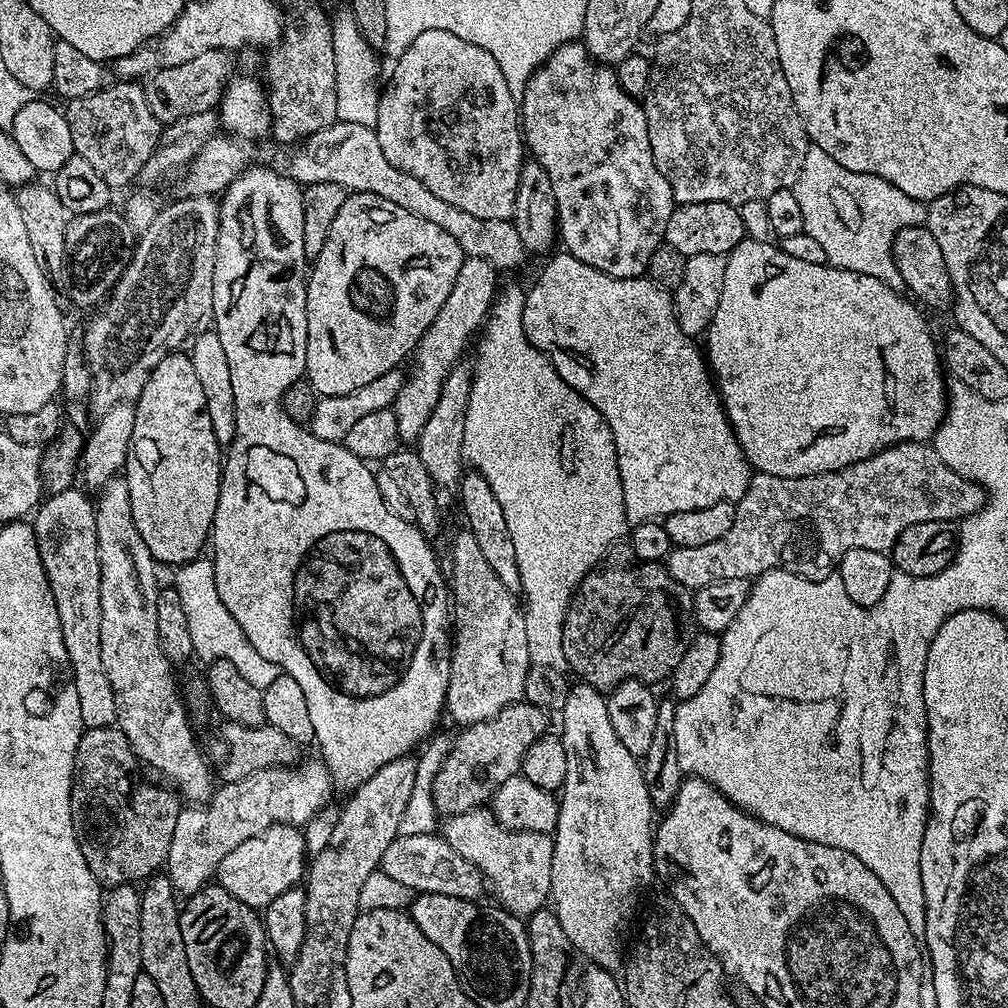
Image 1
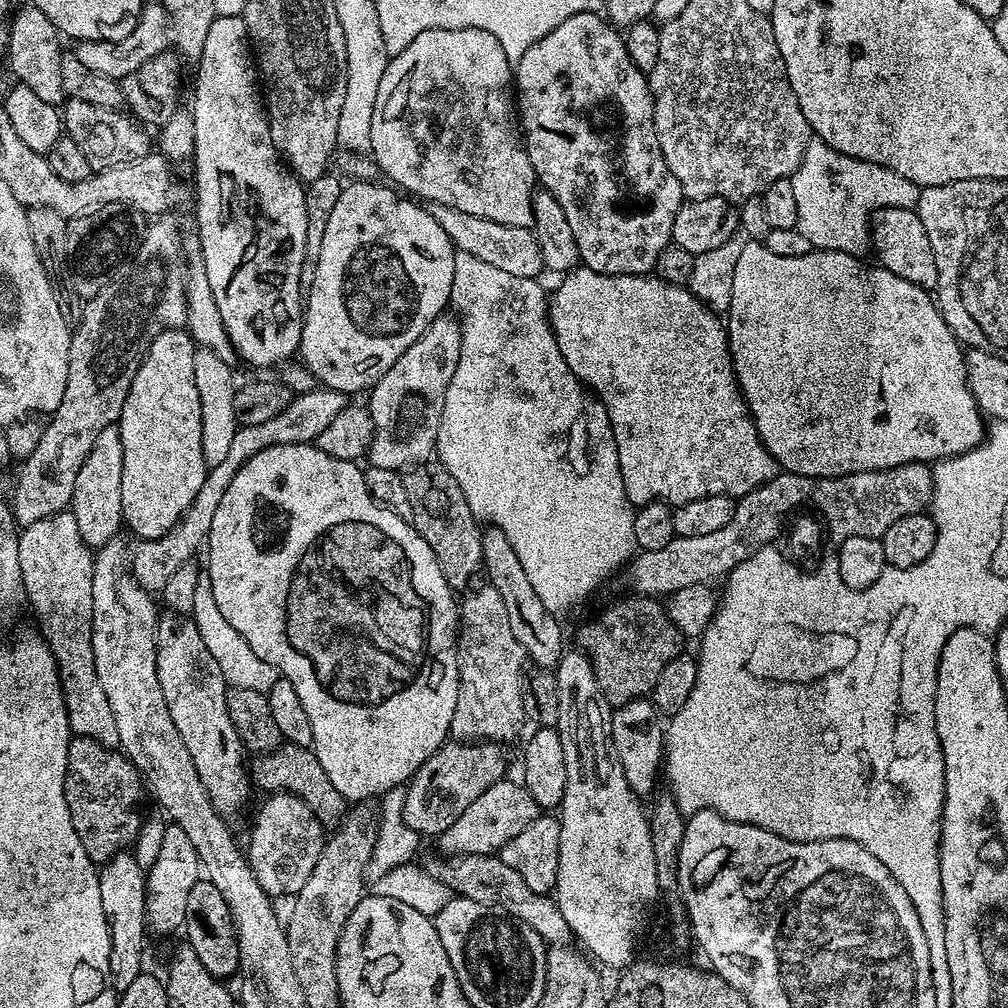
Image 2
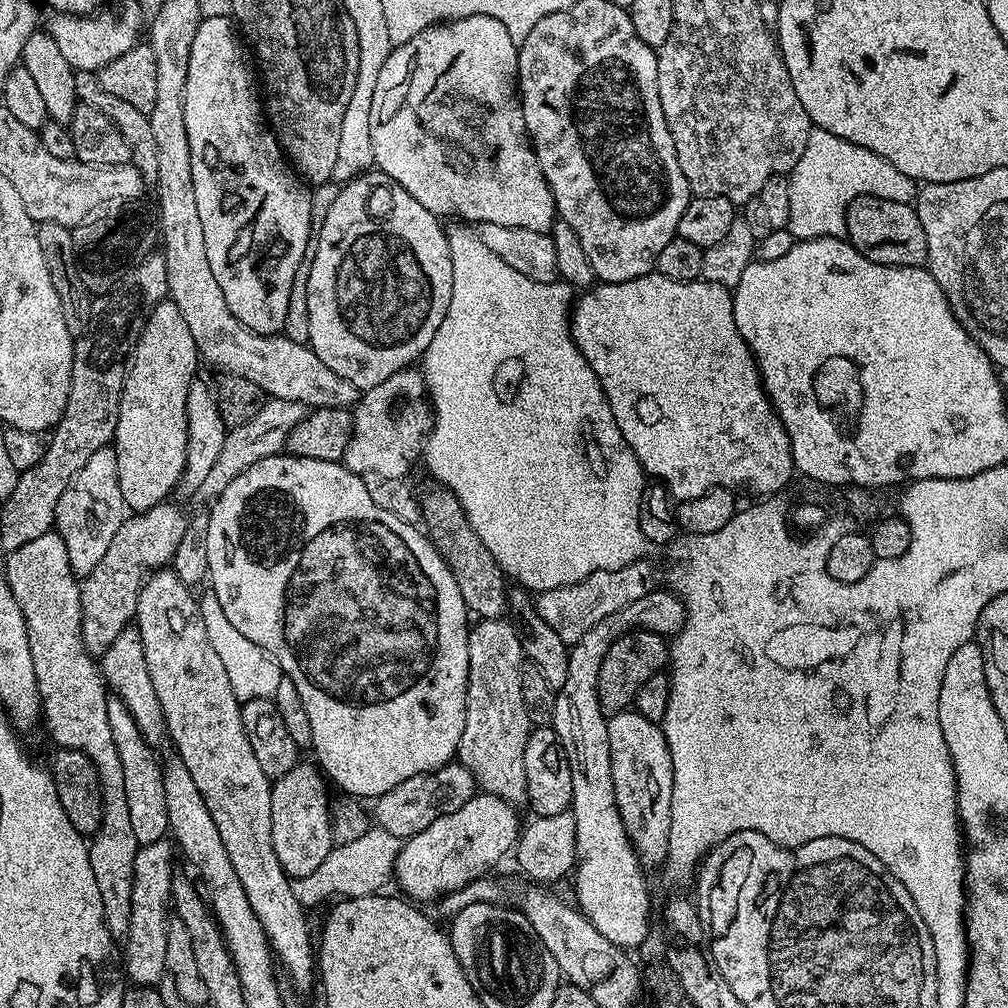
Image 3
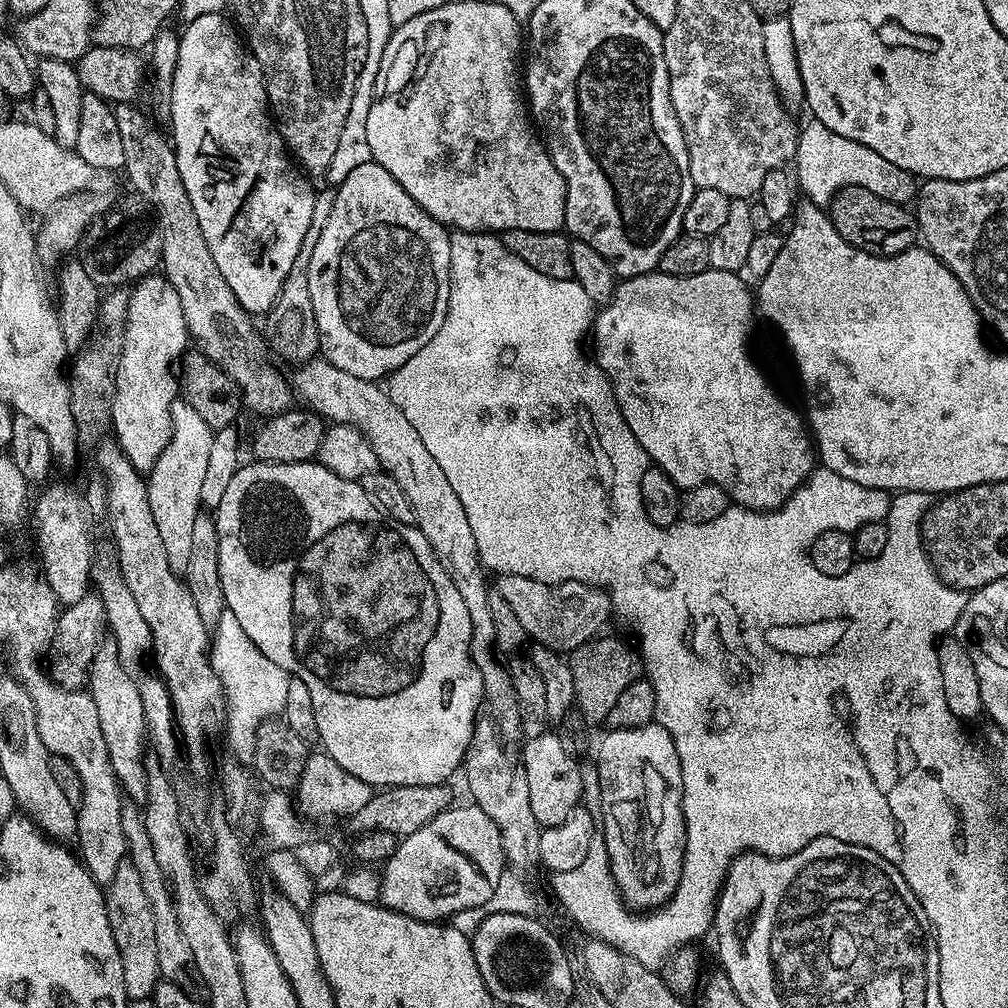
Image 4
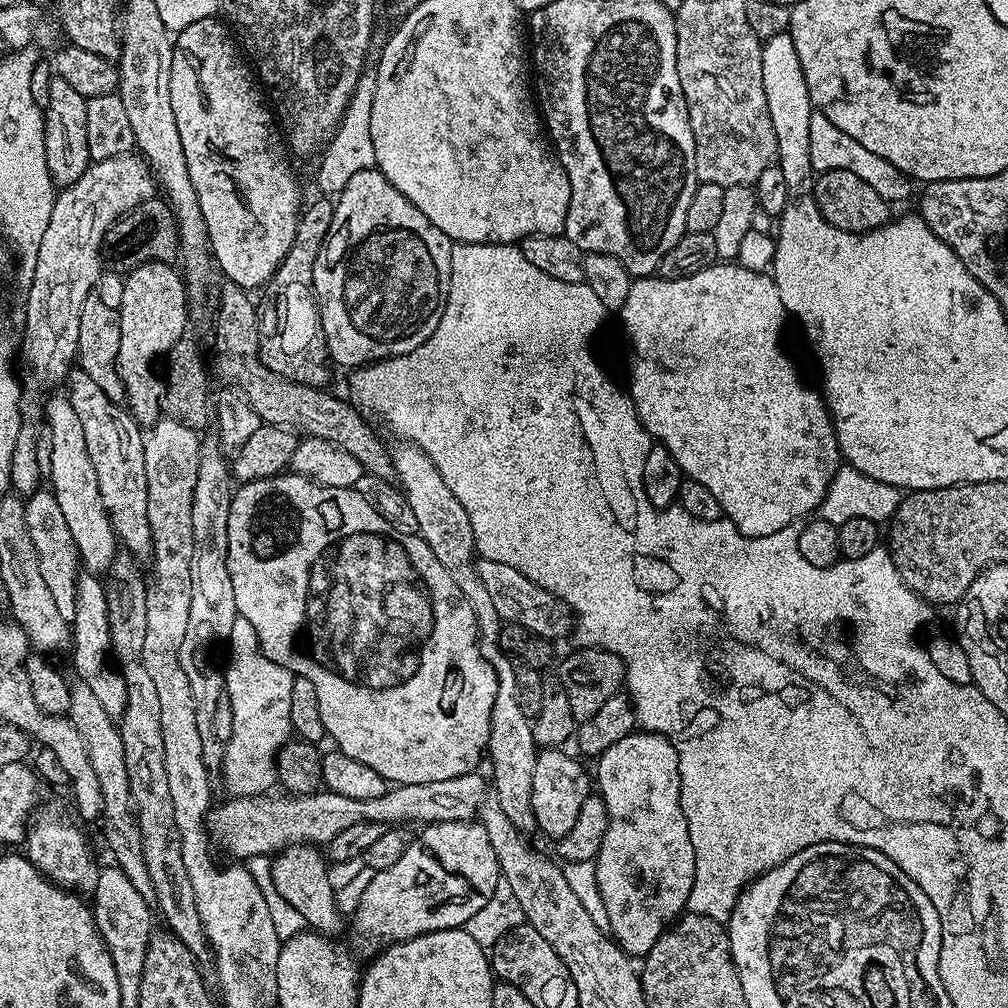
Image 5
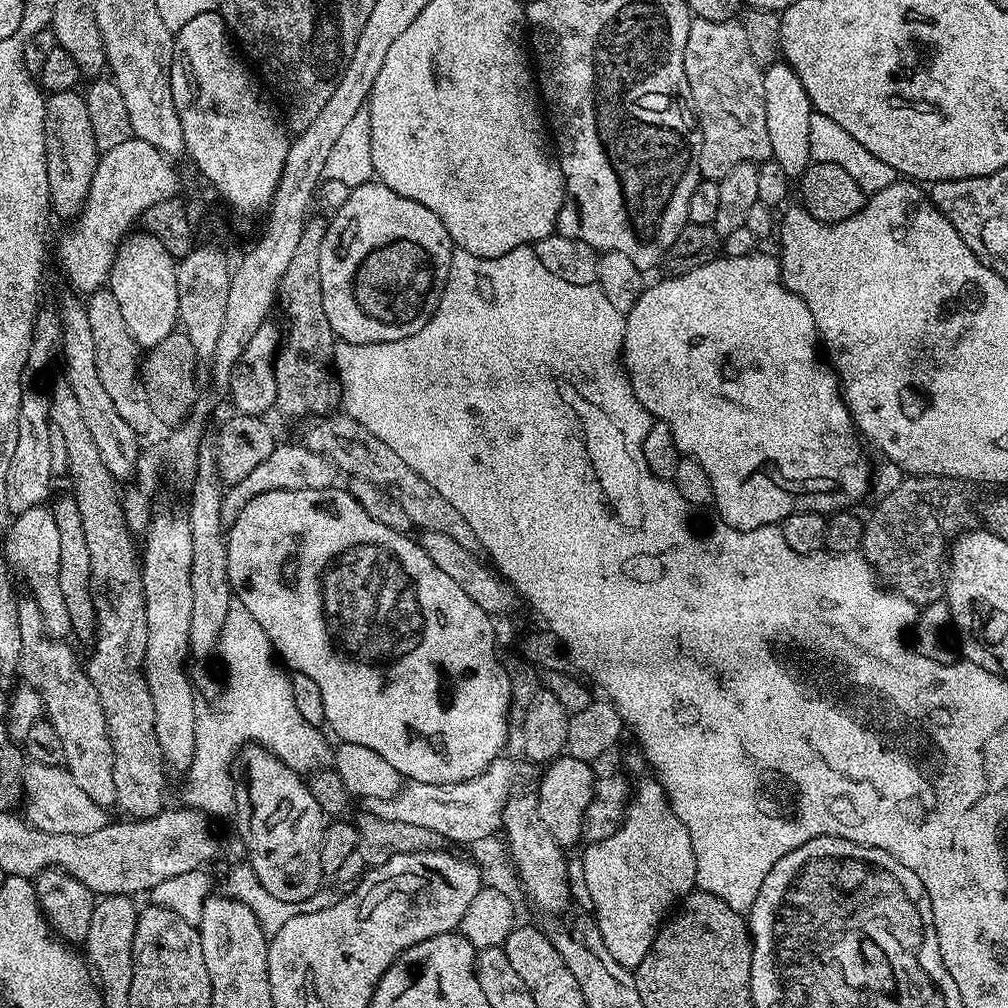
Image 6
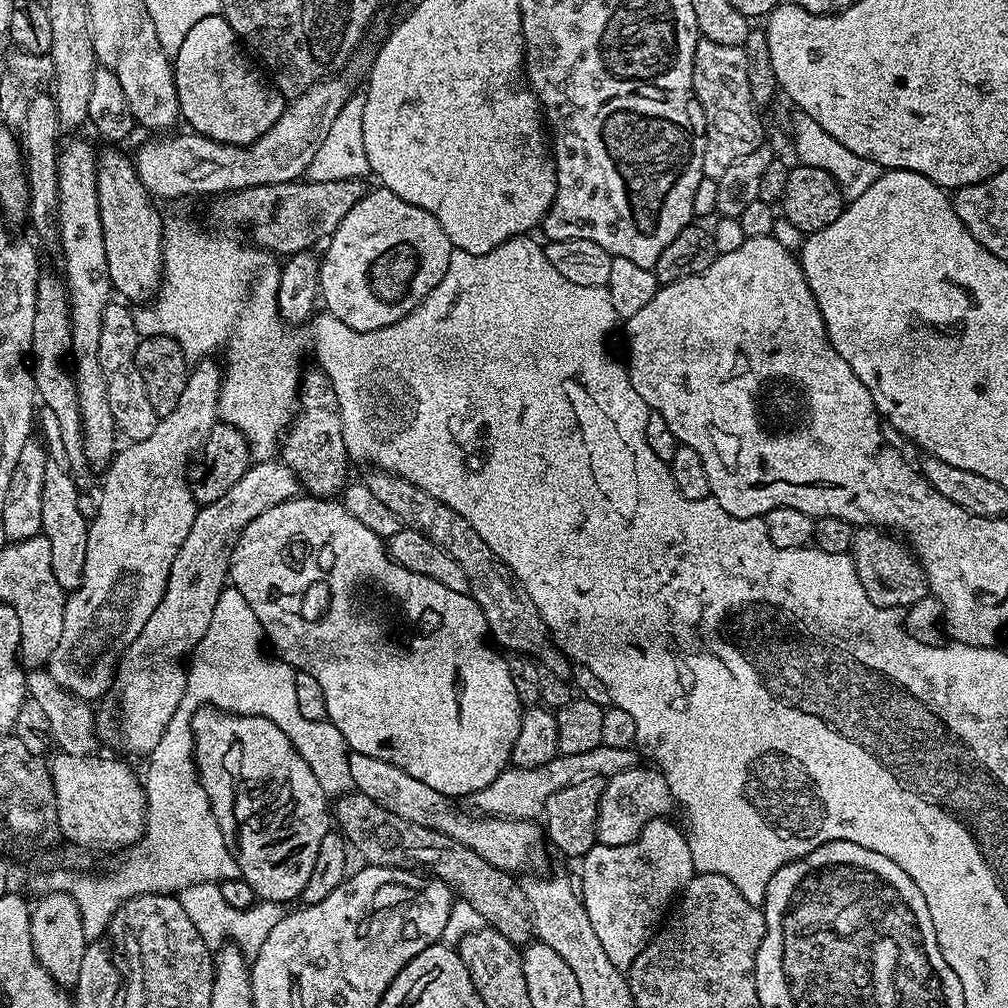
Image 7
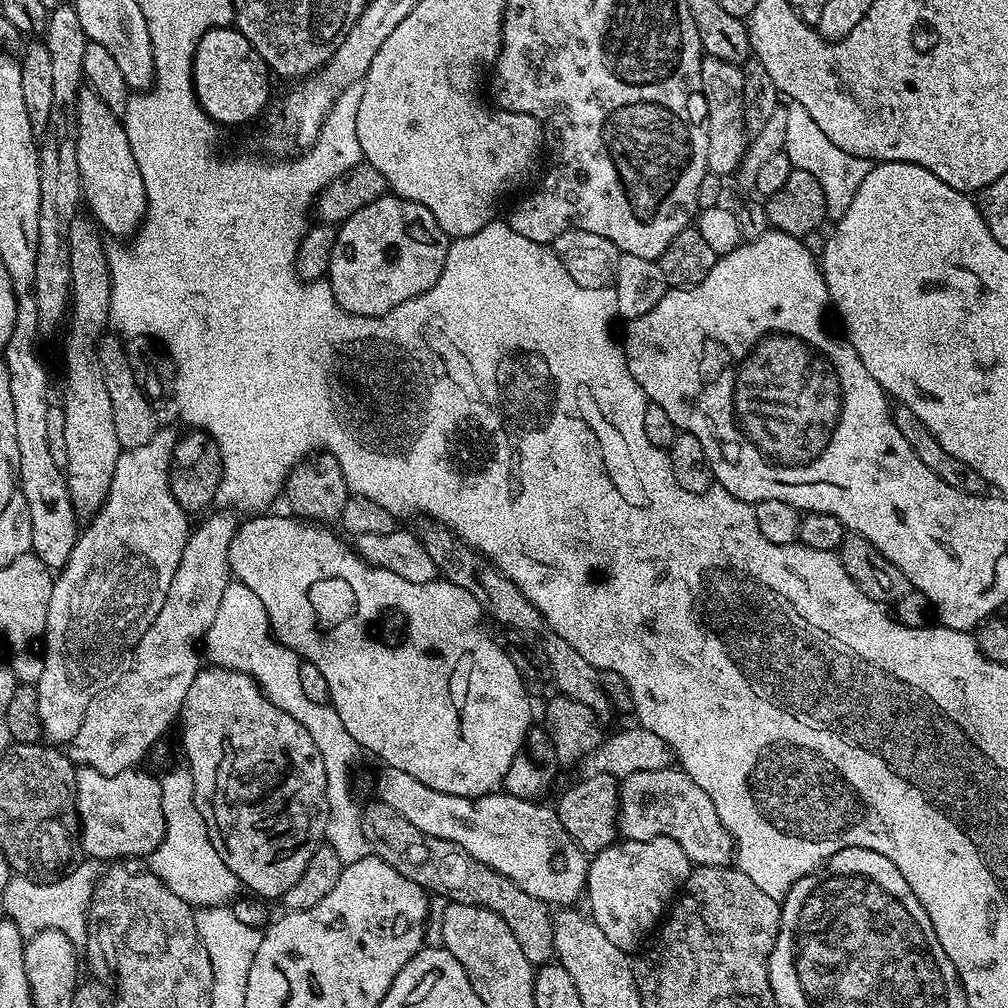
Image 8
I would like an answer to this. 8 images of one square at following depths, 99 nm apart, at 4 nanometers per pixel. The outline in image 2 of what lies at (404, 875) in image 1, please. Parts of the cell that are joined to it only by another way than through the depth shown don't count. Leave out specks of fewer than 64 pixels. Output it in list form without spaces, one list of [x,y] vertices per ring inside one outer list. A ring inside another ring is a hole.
[[[470,854],[439,859],[426,864],[426,871],[434,879],[441,880],[455,895],[470,898],[482,906],[499,908],[506,915],[530,926],[530,930],[538,933],[545,945],[568,944],[573,939],[570,926],[566,926],[566,918],[562,918],[562,910],[558,910],[555,899],[551,895],[530,890],[530,886],[522,882],[522,876],[506,866],[499,855]]]

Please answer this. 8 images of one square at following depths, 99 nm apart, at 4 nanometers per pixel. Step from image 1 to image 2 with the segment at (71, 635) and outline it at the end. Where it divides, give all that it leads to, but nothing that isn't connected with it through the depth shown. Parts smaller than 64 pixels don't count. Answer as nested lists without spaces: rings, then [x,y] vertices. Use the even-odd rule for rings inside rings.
[[[65,510],[50,518],[42,518],[42,522],[23,525],[18,542],[18,566],[22,570],[24,595],[27,603],[32,603],[36,611],[36,620],[40,623],[39,631],[43,639],[52,649],[53,656],[60,670],[60,679],[64,689],[64,700],[68,703],[68,725],[77,736],[94,738],[102,746],[116,748],[119,745],[118,726],[114,722],[114,713],[110,710],[110,702],[106,702],[106,694],[102,690],[102,682],[98,682],[98,670],[94,670],[94,646],[92,645],[92,579],[94,578],[93,549],[78,534],[78,522],[74,522],[74,514]]]

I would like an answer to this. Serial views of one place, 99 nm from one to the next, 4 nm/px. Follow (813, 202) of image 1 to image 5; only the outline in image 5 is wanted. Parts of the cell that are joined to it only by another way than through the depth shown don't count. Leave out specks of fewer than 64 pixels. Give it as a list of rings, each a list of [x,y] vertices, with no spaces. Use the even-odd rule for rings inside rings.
[[[815,110],[810,114],[810,162],[813,173],[816,174],[830,170],[850,170],[858,174],[858,178],[870,182],[870,186],[874,186],[874,190],[878,190],[878,194],[882,194],[882,198],[889,202],[906,199],[914,187],[913,181],[905,172],[890,166],[886,158],[878,158],[878,154],[870,154],[870,150],[866,150],[862,142],[854,142],[854,138],[838,130],[838,126],[834,126],[834,122],[826,118],[826,114]]]

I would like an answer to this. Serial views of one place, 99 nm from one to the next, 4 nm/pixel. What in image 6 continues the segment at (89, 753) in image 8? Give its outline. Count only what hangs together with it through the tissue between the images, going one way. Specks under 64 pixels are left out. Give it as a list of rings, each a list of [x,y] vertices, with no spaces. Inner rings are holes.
[[[277,443],[276,449],[270,454],[270,458],[266,458],[266,462],[262,462],[257,469],[246,474],[246,478],[242,478],[242,482],[231,485],[225,491],[225,521],[235,520],[236,515],[246,506],[246,502],[250,502],[250,498],[258,498],[258,494],[266,494],[270,490],[322,490],[323,488],[331,488],[335,481],[332,479],[335,476],[338,476],[338,472],[332,461],[327,460],[322,454],[304,447],[303,443]]]

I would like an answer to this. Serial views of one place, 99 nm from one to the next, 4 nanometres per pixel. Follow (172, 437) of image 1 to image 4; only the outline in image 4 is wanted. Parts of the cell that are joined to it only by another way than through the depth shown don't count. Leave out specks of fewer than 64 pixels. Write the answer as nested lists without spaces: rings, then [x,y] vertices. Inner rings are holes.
[[[149,274],[144,279],[135,281],[134,287],[131,289],[128,297],[128,321],[126,322],[126,330],[124,331],[124,345],[122,346],[122,354],[120,355],[120,364],[116,367],[116,393],[112,399],[112,422],[110,428],[113,433],[116,431],[114,439],[120,445],[120,449],[126,454],[126,458],[130,458],[130,462],[141,474],[147,474],[152,471],[154,462],[158,462],[162,450],[166,450],[166,446],[170,442],[170,434],[172,433],[172,407],[176,399],[178,399],[178,393],[182,388],[176,367],[179,365],[184,353],[189,351],[189,348],[190,337],[188,327],[186,326],[186,318],[182,314],[182,298],[178,298],[178,290],[174,290],[174,286],[163,274]]]

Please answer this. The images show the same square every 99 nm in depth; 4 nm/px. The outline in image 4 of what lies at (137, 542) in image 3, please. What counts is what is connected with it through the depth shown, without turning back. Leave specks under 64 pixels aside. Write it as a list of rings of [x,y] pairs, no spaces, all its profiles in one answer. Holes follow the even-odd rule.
[[[96,594],[78,598],[78,602],[67,605],[56,618],[56,630],[52,634],[52,643],[47,645],[47,671],[54,683],[61,688],[79,692],[88,683],[88,672],[96,661],[100,645],[106,636],[106,621],[103,602]]]

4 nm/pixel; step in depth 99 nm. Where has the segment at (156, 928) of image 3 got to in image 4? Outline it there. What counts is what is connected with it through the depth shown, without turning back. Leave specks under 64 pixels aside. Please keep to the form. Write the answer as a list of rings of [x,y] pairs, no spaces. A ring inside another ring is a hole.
[[[130,862],[118,866],[118,874],[107,884],[104,892],[106,914],[110,918],[110,930],[122,958],[122,982],[129,1000],[147,1000],[156,991],[160,967],[154,946],[154,917],[150,915],[150,902],[142,890],[142,878]]]

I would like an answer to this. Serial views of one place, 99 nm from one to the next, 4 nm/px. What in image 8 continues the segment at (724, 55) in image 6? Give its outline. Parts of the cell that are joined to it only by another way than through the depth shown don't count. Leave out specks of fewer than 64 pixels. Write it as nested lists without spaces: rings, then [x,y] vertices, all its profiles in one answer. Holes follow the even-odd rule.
[[[704,56],[700,62],[700,89],[706,98],[708,141],[706,166],[714,175],[727,178],[737,171],[748,146],[749,133],[744,127],[743,74],[741,65],[722,62],[713,56]]]

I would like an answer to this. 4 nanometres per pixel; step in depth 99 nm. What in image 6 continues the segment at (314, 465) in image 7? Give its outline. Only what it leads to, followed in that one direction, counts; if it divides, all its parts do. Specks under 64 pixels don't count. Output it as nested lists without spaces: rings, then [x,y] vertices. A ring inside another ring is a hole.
[[[309,215],[304,221],[302,238],[298,238],[298,246],[294,246],[294,254],[286,265],[286,274],[280,279],[278,308],[288,315],[288,326],[283,333],[283,340],[276,355],[275,370],[277,380],[277,400],[275,407],[284,412],[293,412],[296,416],[313,414],[331,414],[341,407],[344,399],[344,385],[337,376],[334,367],[334,337],[330,330],[330,322],[326,322],[326,310],[322,310],[322,282],[318,270],[318,258],[322,258],[322,238],[326,238],[328,220],[325,217]]]

